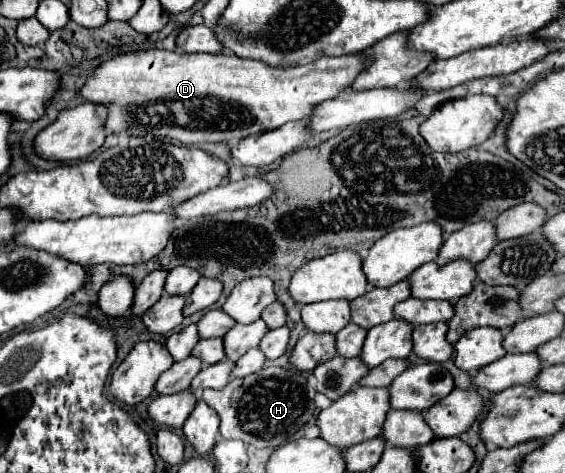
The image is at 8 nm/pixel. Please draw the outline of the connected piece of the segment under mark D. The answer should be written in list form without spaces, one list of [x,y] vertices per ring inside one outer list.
[[[138,50],[128,54],[118,54],[116,58],[104,62],[96,68],[94,76],[84,82],[80,94],[90,102],[104,102],[108,106],[108,134],[120,134],[130,128],[132,136],[152,134],[156,138],[176,140],[184,146],[194,146],[200,142],[228,142],[236,144],[242,138],[258,132],[276,130],[284,122],[310,118],[314,108],[352,88],[356,76],[370,64],[364,52],[348,56],[320,56],[304,66],[276,68],[260,60],[238,58],[236,54],[178,54],[168,50]]]

